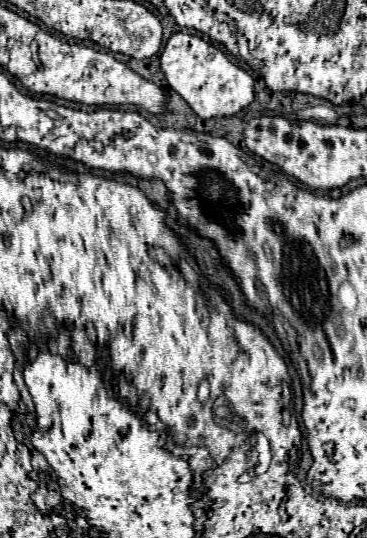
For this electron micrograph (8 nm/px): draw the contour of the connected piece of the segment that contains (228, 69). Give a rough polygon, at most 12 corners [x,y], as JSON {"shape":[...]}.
{"shape":[[198,35],[160,55],[168,85],[202,119],[236,115],[254,79]]}

